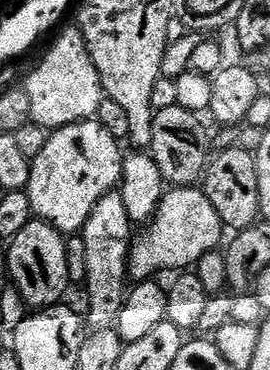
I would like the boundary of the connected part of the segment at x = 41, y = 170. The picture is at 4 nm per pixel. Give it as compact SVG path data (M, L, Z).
M98 121L71 123L50 132L47 144L31 159L31 176L26 193L31 202L31 210L44 223L53 225L64 233L82 232L89 213L93 213L93 205L105 197L105 193L116 190L123 177L124 152L119 152L120 140L113 136Z

